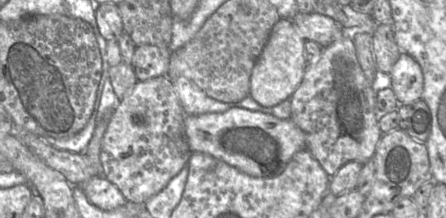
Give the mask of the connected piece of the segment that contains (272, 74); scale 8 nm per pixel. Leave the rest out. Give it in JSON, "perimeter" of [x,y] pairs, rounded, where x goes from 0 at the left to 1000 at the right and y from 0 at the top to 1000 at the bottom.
{"perimeter":[[[628,87],[612,124],[605,170],[565,321],[558,440],[592,491],[610,491],[650,454],[675,385],[688,280],[684,193],[652,87]]]}

